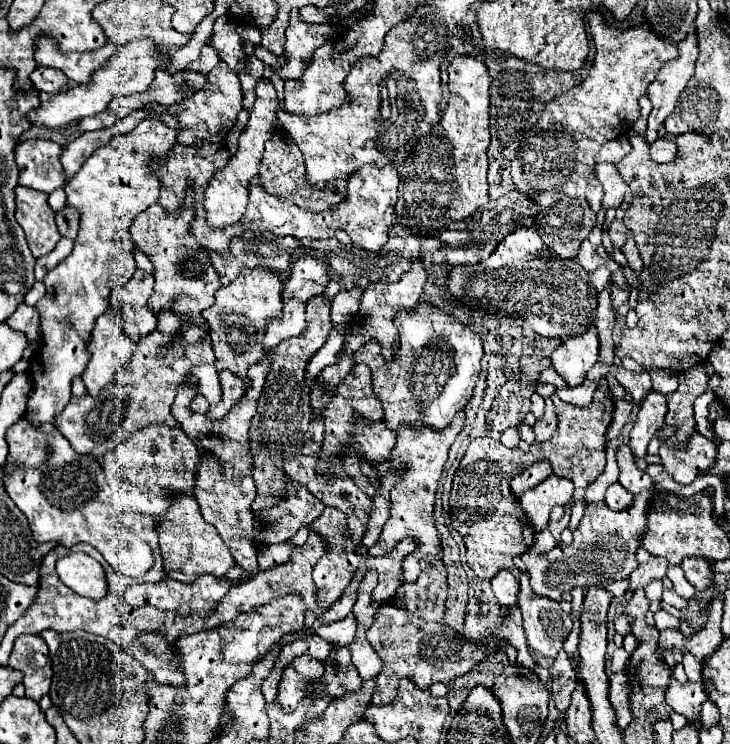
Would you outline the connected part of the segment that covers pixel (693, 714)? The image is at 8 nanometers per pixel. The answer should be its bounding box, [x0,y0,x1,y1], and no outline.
[666,680,708,722]

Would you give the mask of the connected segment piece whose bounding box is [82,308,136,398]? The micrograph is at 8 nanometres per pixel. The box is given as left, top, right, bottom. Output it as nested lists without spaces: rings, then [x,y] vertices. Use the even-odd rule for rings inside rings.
[[[108,308],[108,310],[96,320],[96,326],[94,326],[94,330],[92,330],[92,336],[90,336],[88,346],[90,346],[92,356],[90,356],[90,362],[88,362],[88,366],[86,366],[86,370],[84,370],[84,374],[82,374],[82,380],[84,380],[86,388],[88,388],[88,394],[94,396],[94,398],[98,398],[98,396],[102,394],[104,386],[108,386],[108,384],[114,382],[118,370],[122,370],[122,368],[130,362],[132,352],[136,350],[136,342],[134,342],[134,340],[128,340],[128,338],[124,336],[120,316],[118,316],[112,308]]]

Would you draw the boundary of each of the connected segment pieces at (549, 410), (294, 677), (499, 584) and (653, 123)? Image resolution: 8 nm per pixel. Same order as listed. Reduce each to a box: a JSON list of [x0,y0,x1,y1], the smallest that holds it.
[[534,398,558,442],[278,666,309,712],[492,572,518,608],[646,34,698,144]]

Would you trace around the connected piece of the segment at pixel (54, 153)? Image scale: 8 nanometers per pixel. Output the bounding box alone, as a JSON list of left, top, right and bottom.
[14,140,64,192]

